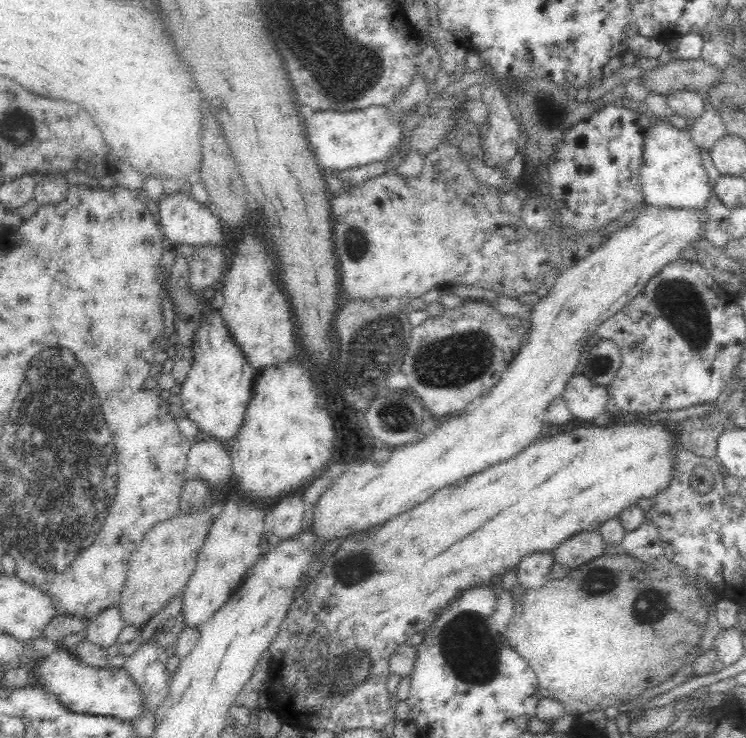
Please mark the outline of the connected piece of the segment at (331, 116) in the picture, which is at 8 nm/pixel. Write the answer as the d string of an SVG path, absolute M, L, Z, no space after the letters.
M391 105L353 111L310 111L302 116L304 133L323 171L344 171L384 161L402 140Z

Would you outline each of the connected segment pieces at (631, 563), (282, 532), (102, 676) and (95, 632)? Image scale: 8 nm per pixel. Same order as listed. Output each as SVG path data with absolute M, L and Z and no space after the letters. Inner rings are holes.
M622 552L604 554L572 568L562 579L549 578L536 589L522 590L504 635L506 647L522 656L536 673L539 697L556 700L566 710L572 706L576 710L580 704L582 708L586 704L586 710L604 710L604 706L644 701L703 671L712 616L705 602L694 602L698 596L700 587L686 583L682 567L670 563L664 556L641 563Z
M304 492L292 494L292 498L286 498L282 502L276 504L276 508L272 510L272 532L278 536L280 540L290 538L294 534L298 534L302 529L302 520L310 510L304 510ZM306 512L306 514L304 514Z
M60 645L48 656L39 656L30 659L26 664L28 672L34 670L32 683L38 688L46 690L54 696L61 706L76 714L91 714L97 717L116 717L120 720L130 721L139 717L145 710L145 703L130 679L128 672L121 664L112 664L105 669L95 669L78 660L70 649ZM40 683L40 685L38 685Z
M118 606L108 607L87 623L83 631L85 639L104 649L113 646L129 634Z

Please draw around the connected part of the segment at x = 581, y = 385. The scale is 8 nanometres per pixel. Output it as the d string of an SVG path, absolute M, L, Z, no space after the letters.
M574 374L562 395L573 418L593 423L607 417L607 387L592 382L583 374Z

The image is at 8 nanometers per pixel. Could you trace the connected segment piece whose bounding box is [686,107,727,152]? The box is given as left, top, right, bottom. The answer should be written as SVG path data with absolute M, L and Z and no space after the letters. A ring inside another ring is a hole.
M707 107L698 118L686 124L686 128L695 146L707 152L710 152L712 146L727 134L720 115L711 107Z

